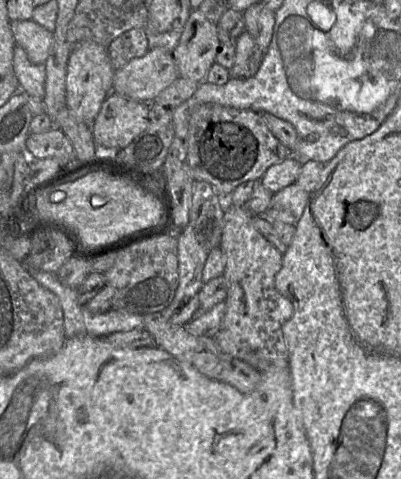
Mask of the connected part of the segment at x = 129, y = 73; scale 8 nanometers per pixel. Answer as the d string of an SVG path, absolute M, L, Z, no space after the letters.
M153 48L115 70L112 92L151 103L179 76L172 51Z

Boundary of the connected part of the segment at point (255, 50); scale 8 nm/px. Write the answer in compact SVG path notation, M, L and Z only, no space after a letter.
M245 30L236 38L234 45L234 64L228 70L230 78L245 79L253 76L260 67L263 51Z

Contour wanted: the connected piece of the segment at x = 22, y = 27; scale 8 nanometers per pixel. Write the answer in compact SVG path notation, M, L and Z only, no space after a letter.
M32 19L10 21L15 43L22 47L33 64L44 64L49 56L53 32Z

